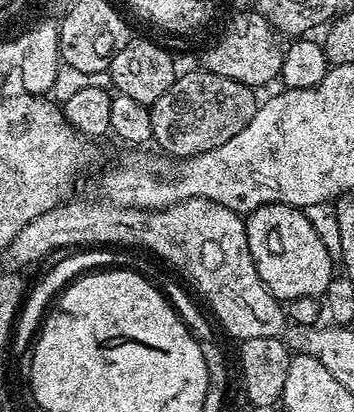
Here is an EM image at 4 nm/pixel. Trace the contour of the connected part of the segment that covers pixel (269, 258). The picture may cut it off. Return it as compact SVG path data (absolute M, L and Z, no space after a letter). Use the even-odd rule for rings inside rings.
M265 202L247 215L245 230L258 276L274 297L279 300L298 296L319 299L328 291L334 276L334 260L330 252L326 252L326 244L318 240L318 232L310 228L310 220L303 209Z

